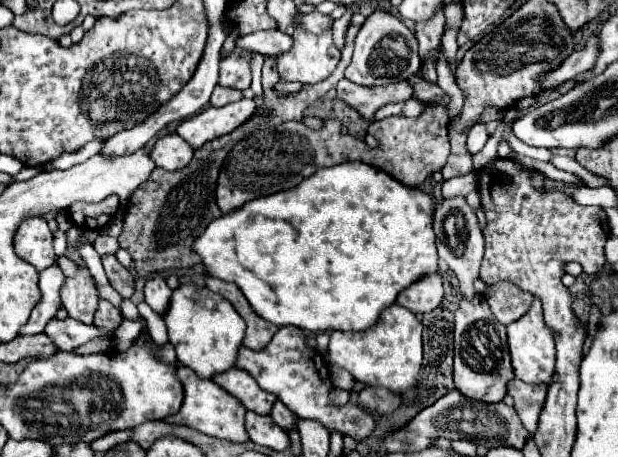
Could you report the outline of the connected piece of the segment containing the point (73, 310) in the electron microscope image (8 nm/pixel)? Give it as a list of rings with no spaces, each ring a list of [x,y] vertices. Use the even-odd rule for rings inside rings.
[[[67,248],[65,256],[77,264],[77,272],[75,276],[65,278],[65,284],[61,286],[63,308],[67,310],[69,318],[75,318],[79,322],[93,322],[93,314],[99,302],[93,278],[77,250]]]

